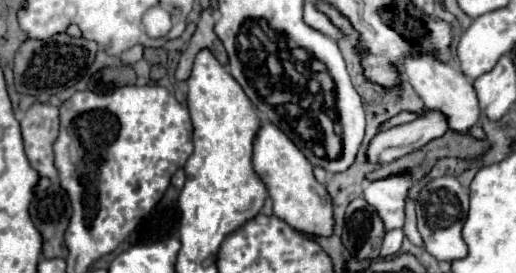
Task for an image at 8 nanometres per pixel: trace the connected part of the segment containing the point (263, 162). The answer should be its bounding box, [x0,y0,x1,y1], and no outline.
[253,124,335,238]

